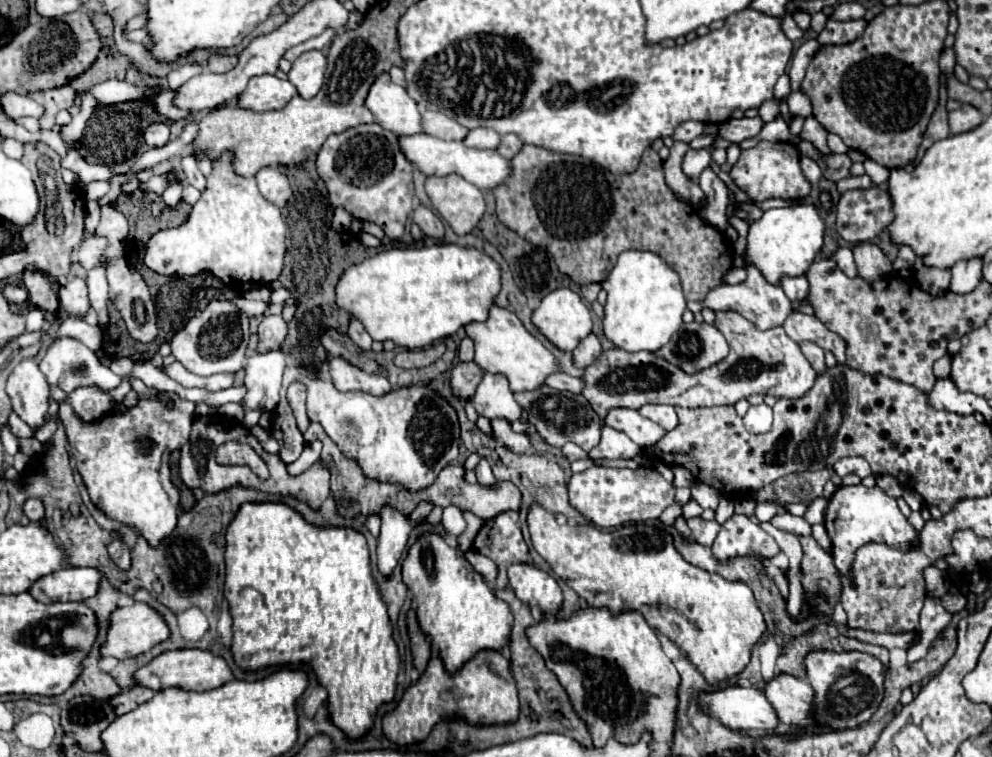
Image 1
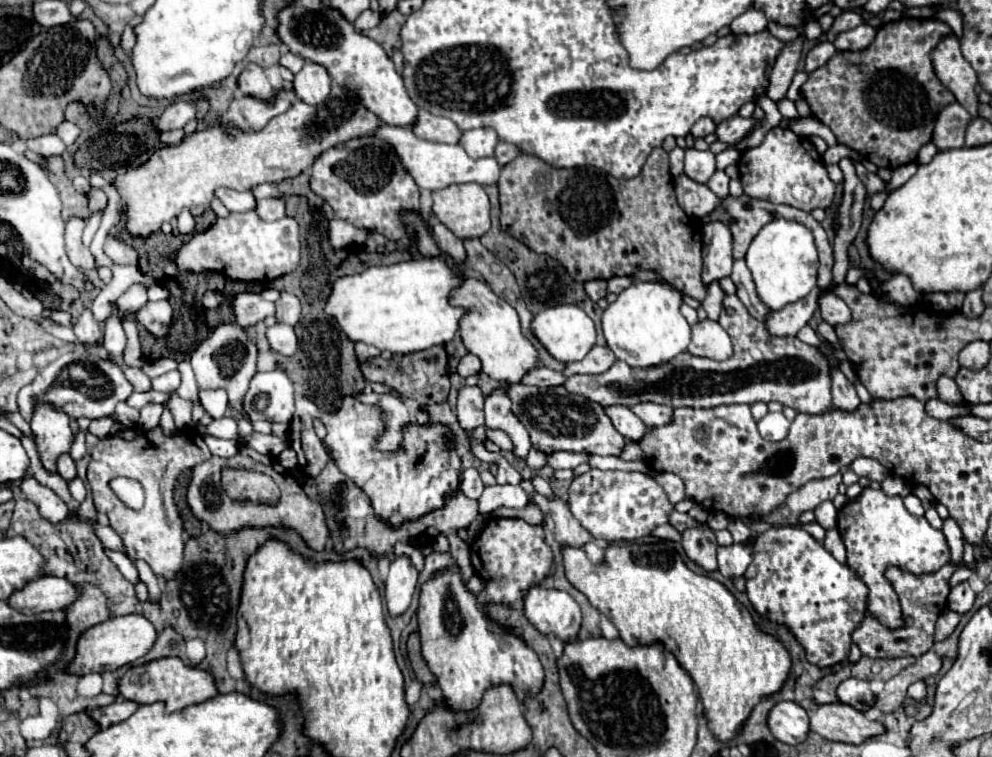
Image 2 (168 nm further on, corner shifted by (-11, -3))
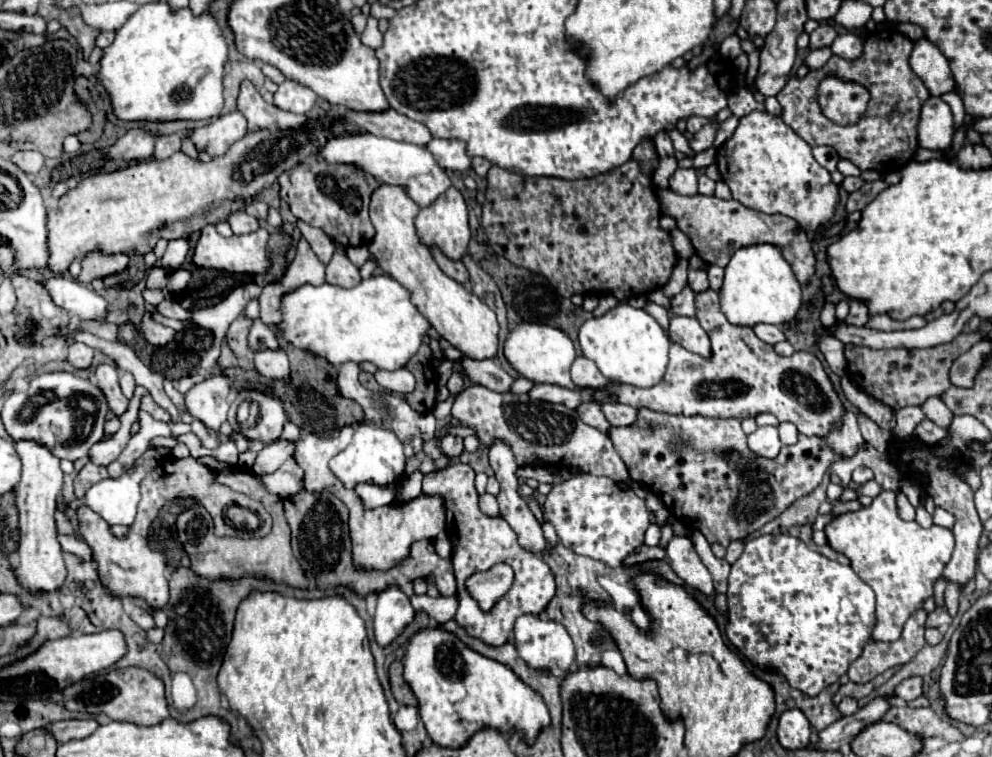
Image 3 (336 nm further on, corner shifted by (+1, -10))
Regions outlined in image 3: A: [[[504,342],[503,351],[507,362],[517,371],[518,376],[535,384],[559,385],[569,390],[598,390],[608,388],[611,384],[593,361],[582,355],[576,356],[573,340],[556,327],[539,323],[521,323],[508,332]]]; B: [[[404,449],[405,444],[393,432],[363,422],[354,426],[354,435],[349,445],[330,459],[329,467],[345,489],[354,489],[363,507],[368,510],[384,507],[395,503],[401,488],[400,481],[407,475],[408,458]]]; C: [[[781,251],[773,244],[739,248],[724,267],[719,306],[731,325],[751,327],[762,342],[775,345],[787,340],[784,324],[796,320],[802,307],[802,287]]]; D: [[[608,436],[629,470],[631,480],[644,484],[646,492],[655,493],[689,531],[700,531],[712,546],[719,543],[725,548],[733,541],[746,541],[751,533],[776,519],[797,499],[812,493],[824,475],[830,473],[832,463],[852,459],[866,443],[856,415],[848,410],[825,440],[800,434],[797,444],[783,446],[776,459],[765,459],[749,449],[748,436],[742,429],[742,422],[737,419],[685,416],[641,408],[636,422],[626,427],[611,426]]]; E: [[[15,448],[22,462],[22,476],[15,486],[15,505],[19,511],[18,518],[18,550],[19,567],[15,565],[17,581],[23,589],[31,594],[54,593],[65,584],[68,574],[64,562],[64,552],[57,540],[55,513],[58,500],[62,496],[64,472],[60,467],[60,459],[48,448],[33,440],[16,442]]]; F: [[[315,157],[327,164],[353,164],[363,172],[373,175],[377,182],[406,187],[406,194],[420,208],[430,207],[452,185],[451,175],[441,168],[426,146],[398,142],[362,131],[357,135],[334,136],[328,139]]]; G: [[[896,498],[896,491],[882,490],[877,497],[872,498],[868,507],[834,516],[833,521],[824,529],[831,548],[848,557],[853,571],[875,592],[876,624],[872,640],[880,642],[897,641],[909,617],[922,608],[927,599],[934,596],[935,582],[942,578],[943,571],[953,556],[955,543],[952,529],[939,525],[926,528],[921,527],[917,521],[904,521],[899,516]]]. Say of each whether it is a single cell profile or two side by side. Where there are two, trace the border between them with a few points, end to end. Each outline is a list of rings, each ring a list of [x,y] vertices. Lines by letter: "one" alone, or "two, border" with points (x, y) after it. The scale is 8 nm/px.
A: two, border (576, 356), (569, 367), (569, 376), (579, 388)
B: two, border (399, 482), (394, 488), (367, 482), (357, 484), (353, 488)
C: two, border (751, 327), (760, 323), (772, 323), (782, 327)
D: two, border (823, 440), (833, 450), (842, 459)
E: one
F: one
G: one

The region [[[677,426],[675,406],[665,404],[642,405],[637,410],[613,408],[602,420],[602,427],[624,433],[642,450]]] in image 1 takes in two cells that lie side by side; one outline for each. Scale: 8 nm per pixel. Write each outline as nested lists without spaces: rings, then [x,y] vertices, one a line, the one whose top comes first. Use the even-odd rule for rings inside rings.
[[[647,404],[642,405],[637,411],[642,417],[658,423],[665,431],[670,431],[678,426],[678,417],[673,405]]]
[[[630,408],[610,409],[602,420],[602,427],[624,433],[642,450],[658,442],[667,433],[658,423],[642,417],[637,410]]]

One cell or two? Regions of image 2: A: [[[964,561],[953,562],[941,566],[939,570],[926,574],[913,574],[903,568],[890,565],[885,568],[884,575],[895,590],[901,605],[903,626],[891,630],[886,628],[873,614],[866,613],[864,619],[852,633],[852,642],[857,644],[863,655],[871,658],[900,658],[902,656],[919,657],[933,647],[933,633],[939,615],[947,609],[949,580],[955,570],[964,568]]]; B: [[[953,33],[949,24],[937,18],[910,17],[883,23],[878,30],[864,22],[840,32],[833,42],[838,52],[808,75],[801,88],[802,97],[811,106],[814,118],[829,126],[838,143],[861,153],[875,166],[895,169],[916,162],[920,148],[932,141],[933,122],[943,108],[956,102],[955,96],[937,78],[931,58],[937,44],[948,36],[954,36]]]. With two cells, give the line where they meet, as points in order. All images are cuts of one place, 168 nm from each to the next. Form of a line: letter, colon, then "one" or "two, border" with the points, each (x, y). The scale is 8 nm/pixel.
A: one
B: two, border (876, 30), (875, 37), (863, 49), (838, 51)

